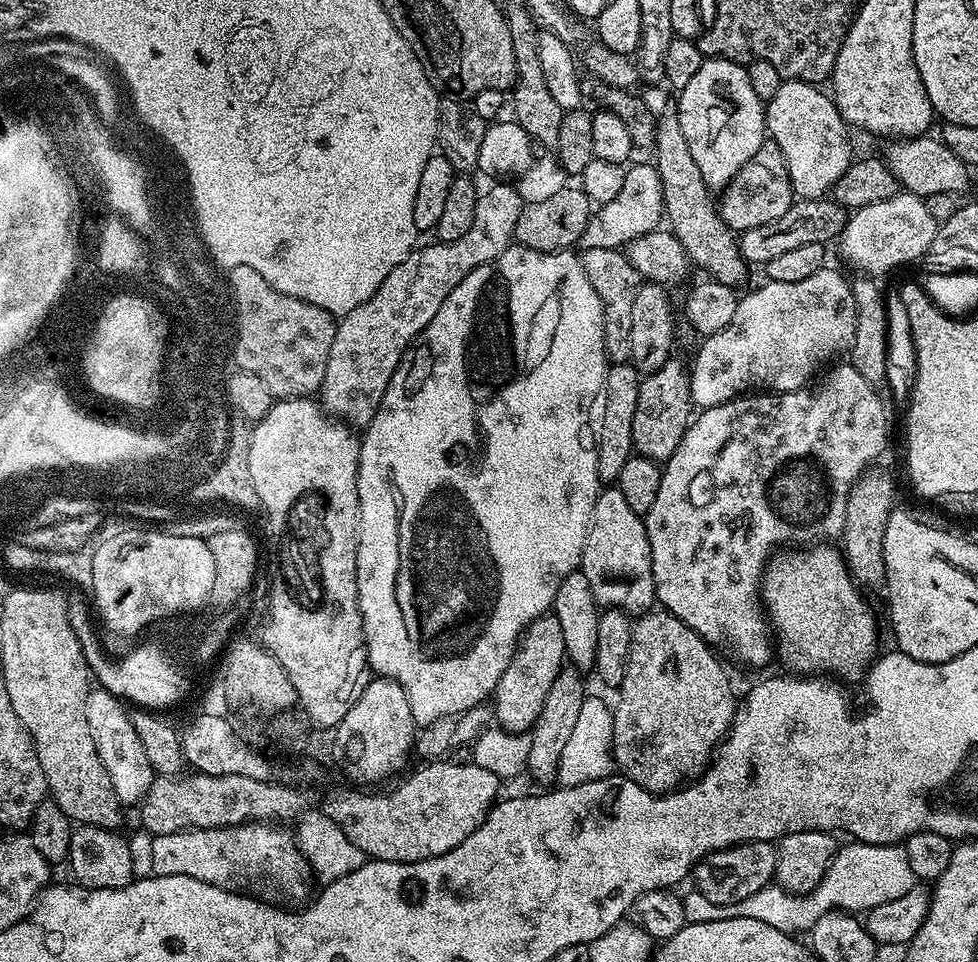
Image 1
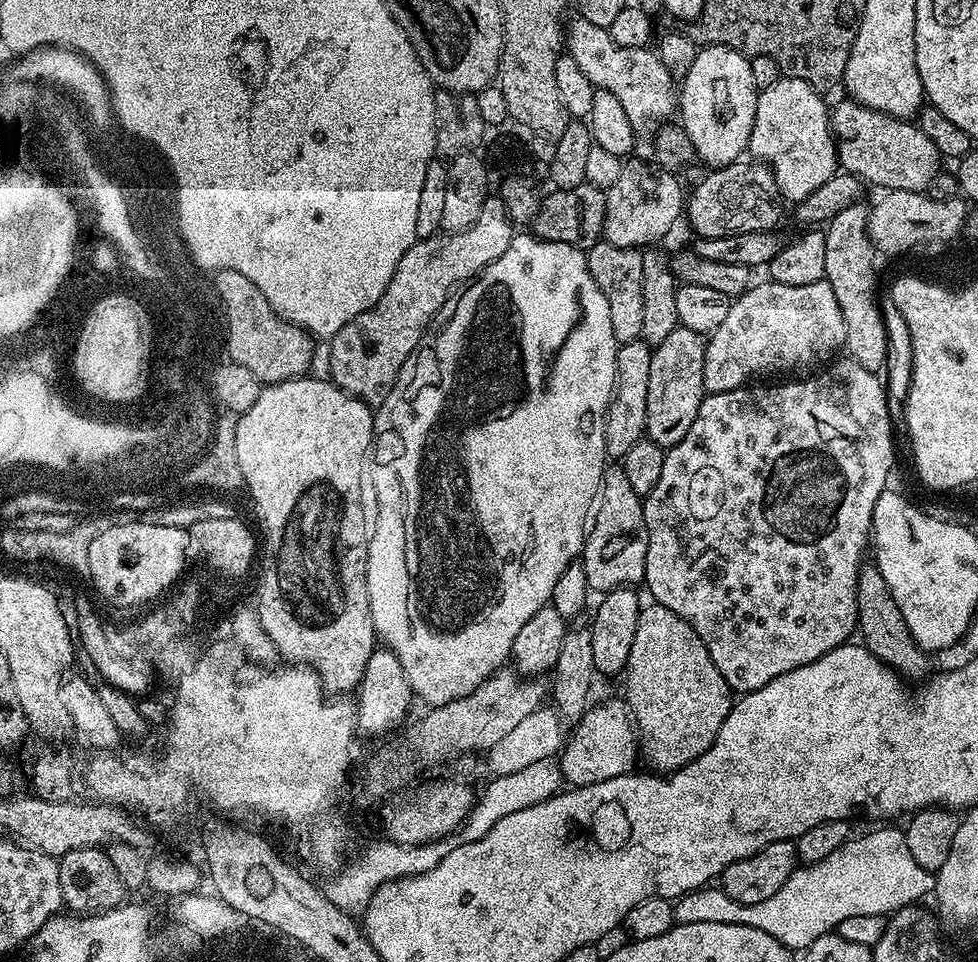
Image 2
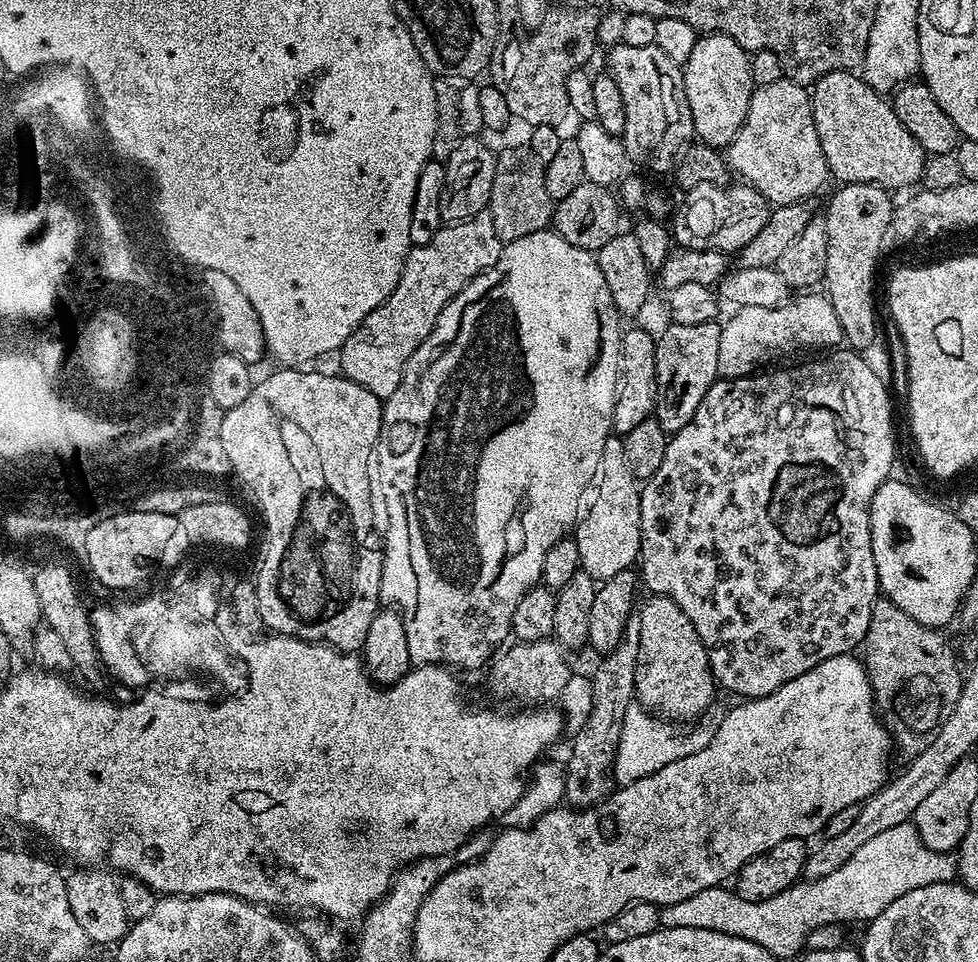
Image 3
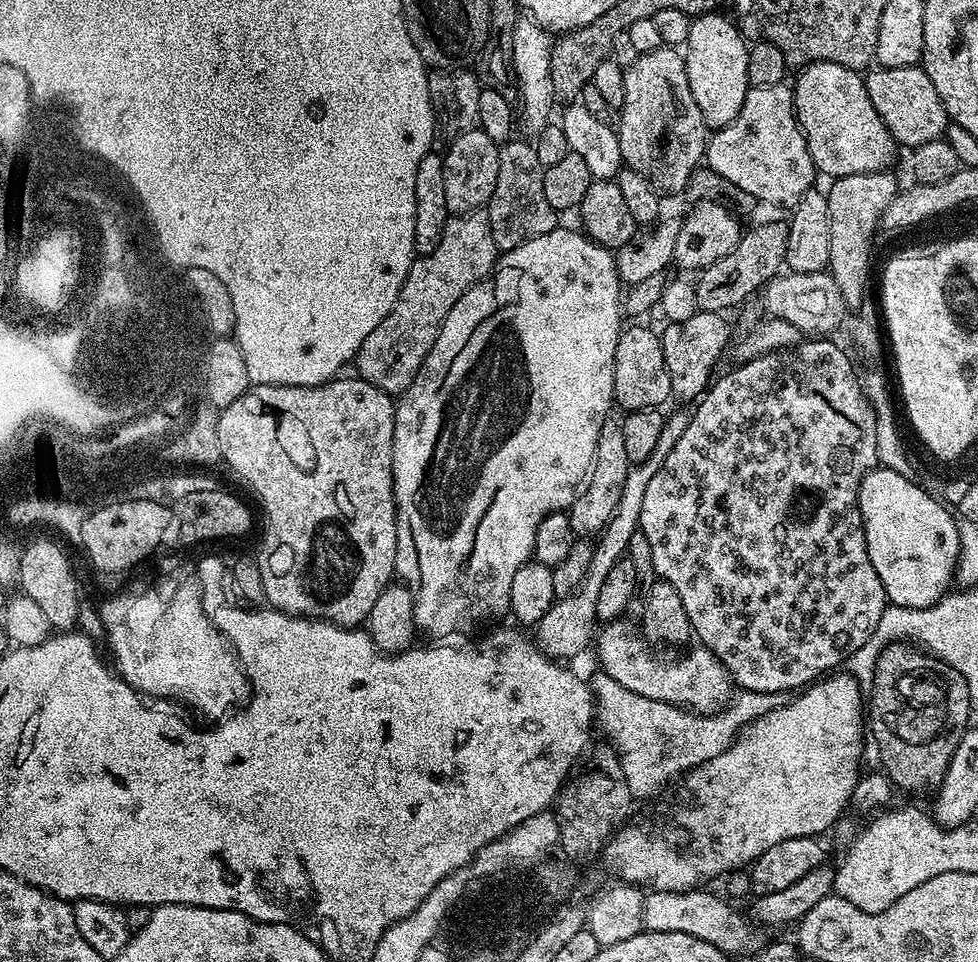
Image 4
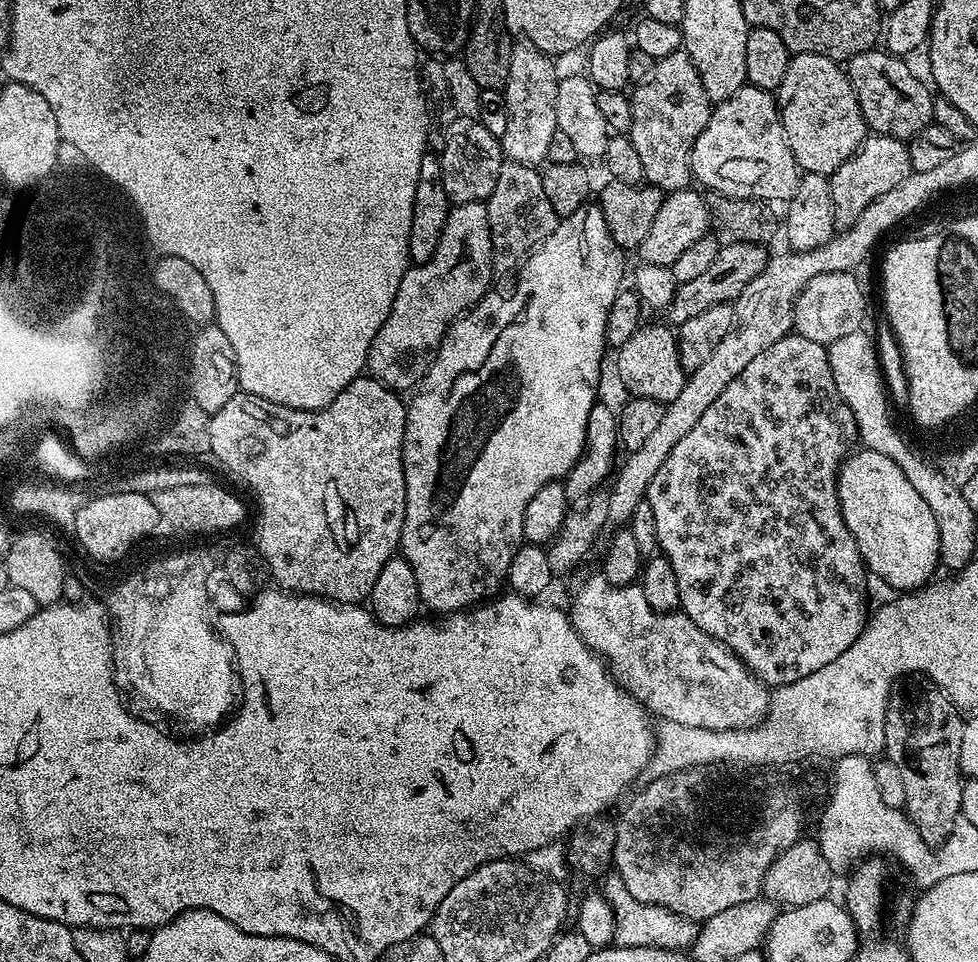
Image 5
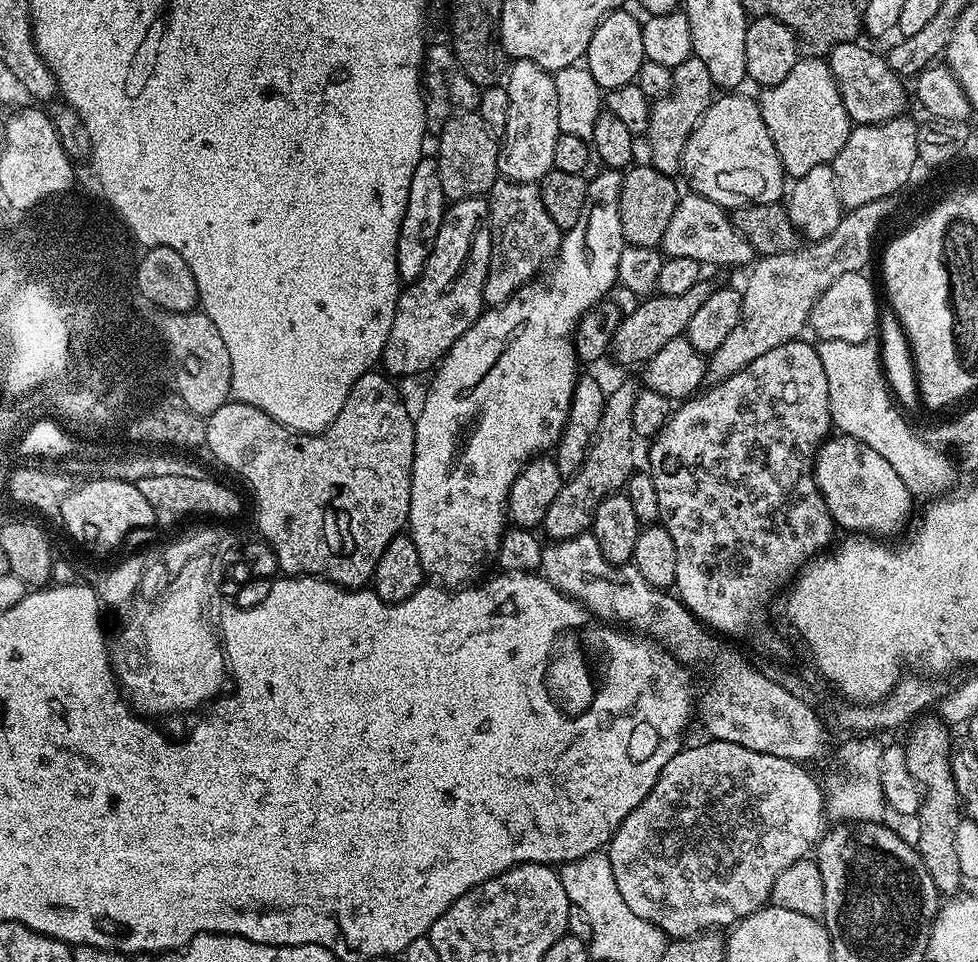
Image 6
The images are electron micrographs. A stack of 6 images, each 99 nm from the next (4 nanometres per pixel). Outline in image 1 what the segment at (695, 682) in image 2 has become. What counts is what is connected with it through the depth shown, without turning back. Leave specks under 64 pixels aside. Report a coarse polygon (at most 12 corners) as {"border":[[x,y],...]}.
{"border":[[686,622],[632,625],[615,767],[648,792],[707,769],[738,696]]}

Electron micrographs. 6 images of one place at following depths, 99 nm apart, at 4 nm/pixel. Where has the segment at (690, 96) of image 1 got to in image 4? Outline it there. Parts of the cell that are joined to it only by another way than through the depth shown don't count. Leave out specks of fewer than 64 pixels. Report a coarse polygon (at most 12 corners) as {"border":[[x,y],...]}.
{"border":[[727,15],[693,19],[682,55],[709,129],[734,122],[748,50]]}

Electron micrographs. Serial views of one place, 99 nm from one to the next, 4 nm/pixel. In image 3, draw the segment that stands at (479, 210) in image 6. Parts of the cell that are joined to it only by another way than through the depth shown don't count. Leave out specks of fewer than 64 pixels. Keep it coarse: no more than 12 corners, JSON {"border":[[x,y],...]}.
{"border":[[486,210],[413,246],[340,347],[381,402],[438,314],[498,262]]}

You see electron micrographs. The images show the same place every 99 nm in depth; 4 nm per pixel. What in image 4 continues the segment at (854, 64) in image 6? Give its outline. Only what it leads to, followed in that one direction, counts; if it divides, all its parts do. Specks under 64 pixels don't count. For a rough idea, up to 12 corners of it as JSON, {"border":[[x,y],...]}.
{"border":[[917,65],[864,77],[878,116],[911,150],[945,137],[948,111]]}

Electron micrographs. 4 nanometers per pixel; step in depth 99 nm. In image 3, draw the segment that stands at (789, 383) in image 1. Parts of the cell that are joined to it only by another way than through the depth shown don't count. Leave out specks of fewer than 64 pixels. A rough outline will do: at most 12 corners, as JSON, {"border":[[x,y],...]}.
{"border":[[827,295],[736,308],[718,370],[753,375],[775,356],[841,343]]}

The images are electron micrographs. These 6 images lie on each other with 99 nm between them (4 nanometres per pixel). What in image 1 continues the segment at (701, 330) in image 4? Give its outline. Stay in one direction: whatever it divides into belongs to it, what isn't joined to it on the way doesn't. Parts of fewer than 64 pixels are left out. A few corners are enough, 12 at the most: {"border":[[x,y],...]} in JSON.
{"border":[[689,369],[641,379],[632,447],[667,462],[694,416]]}

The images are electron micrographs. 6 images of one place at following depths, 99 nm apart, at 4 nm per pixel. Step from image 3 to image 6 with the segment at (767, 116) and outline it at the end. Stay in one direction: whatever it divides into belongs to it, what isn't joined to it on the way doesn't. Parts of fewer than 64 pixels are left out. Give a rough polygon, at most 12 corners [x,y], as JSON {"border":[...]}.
{"border":[[720,94],[685,144],[688,188],[775,204],[786,173],[760,105]]}

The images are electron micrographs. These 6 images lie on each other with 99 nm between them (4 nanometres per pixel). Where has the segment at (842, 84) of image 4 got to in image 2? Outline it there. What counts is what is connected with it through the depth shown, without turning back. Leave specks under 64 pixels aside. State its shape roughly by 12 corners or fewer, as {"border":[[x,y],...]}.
{"border":[[851,98],[830,119],[839,167],[924,192],[940,152],[915,123]]}

